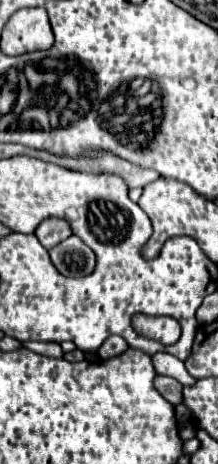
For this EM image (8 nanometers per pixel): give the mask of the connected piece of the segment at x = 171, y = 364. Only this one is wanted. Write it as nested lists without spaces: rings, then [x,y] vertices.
[[[158,352],[152,356],[152,362],[156,366],[156,372],[162,376],[170,376],[174,380],[178,380],[184,386],[192,386],[196,380],[188,374],[188,370],[184,368],[184,362],[180,362],[176,356],[168,354],[168,352]]]

